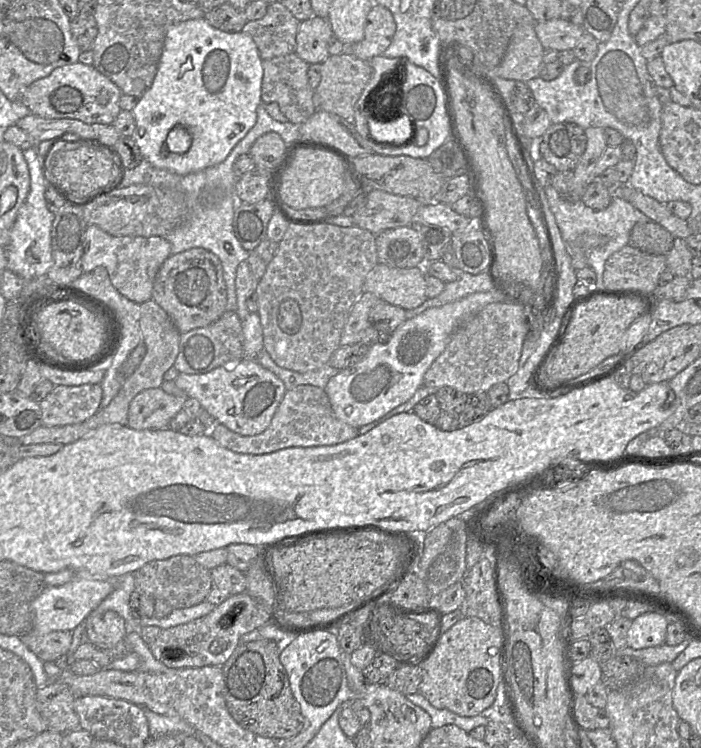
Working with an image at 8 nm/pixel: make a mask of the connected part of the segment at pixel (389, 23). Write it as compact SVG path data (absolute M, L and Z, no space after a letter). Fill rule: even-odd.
M375 4L366 17L363 39L347 46L346 50L359 59L370 60L383 54L392 42L395 31L392 13L386 7Z

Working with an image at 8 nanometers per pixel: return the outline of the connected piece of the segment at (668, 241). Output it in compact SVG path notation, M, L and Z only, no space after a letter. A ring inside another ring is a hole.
M653 221L637 222L630 231L629 245L650 254L667 255L675 237L661 224Z

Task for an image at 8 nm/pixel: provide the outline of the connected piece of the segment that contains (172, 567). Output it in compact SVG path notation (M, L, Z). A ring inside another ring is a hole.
M176 555L163 560L153 560L136 571L135 587L154 599L163 599L173 609L185 609L196 606L206 598L213 587L211 570L201 566L190 555Z

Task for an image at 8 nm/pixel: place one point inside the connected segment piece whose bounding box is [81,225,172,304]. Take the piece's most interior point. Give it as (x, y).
(132, 262)

